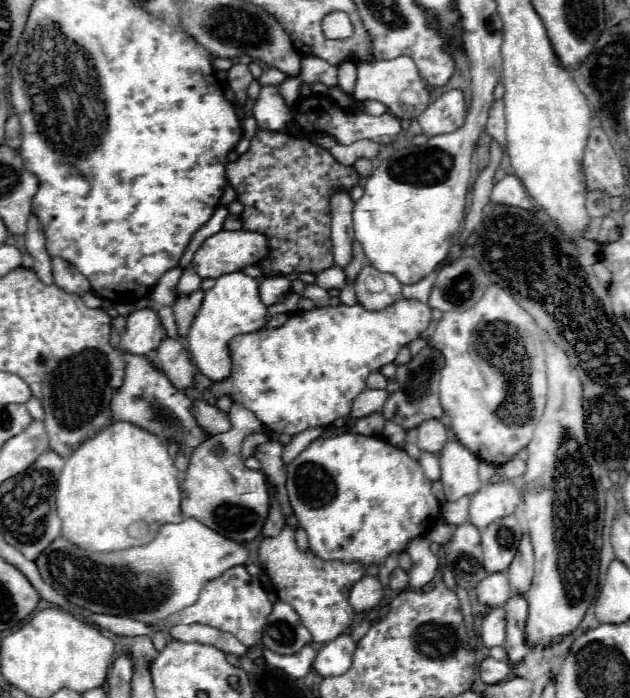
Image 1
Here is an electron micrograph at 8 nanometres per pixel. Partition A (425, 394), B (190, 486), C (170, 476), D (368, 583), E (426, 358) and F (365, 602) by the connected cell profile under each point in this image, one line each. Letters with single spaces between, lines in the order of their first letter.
A E
B
C
D F

